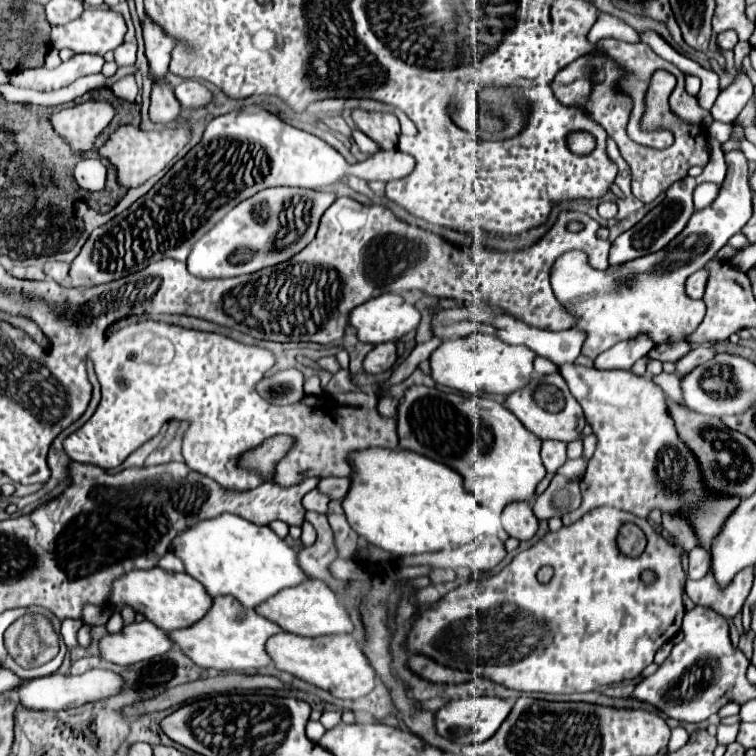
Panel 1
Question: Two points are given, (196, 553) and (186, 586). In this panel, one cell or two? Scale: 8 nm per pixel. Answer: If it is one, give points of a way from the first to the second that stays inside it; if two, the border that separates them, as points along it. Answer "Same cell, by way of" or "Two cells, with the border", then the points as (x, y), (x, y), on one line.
Two cells, with the border (185, 572), (189, 574), (189, 576), (195, 578), (195, 580), (198, 580), (205, 587), (205, 590), (209, 593), (209, 596), (212, 596), (212, 598)

